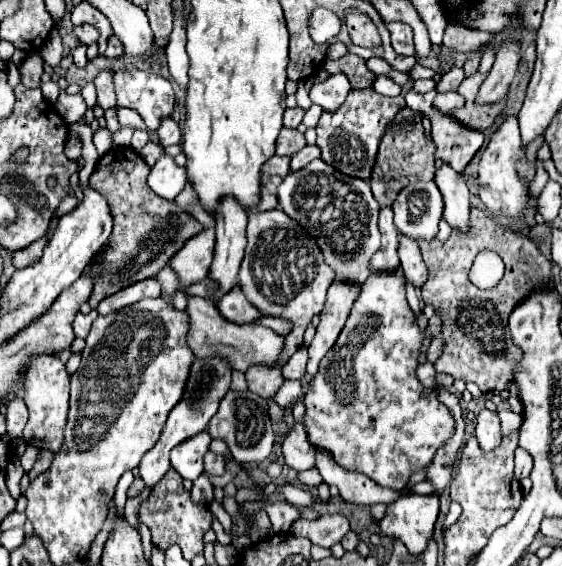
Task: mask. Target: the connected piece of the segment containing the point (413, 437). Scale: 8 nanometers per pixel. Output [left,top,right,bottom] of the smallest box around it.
[304,268,454,490]

